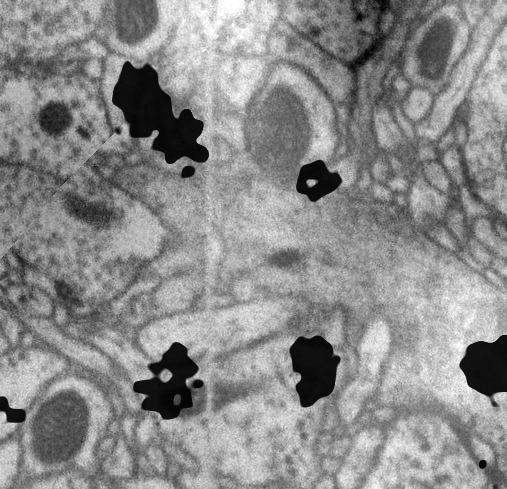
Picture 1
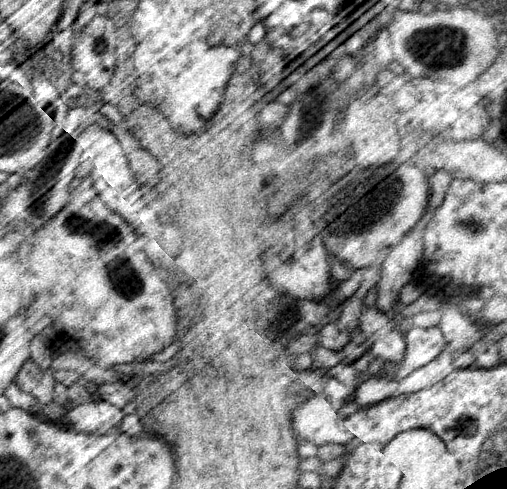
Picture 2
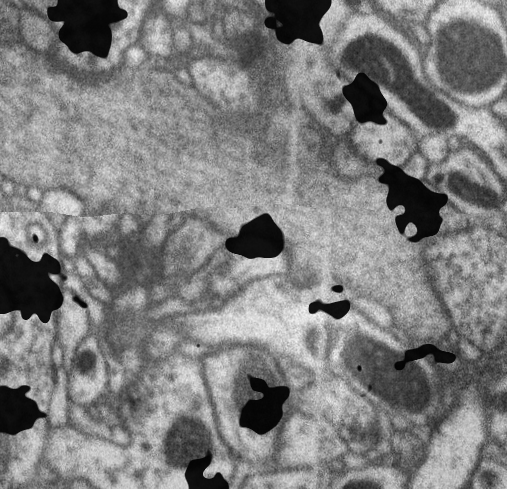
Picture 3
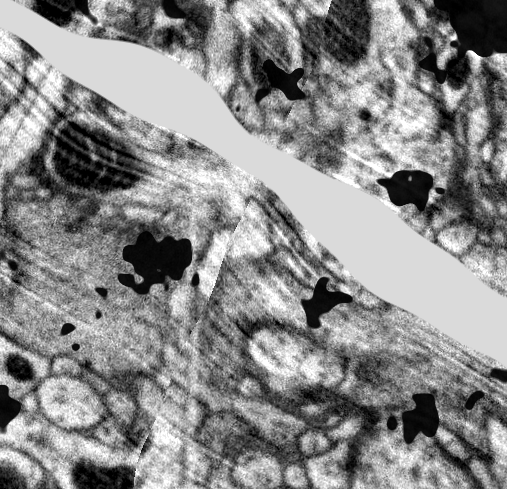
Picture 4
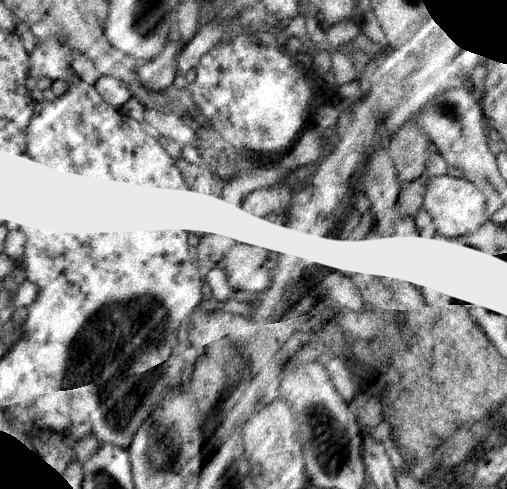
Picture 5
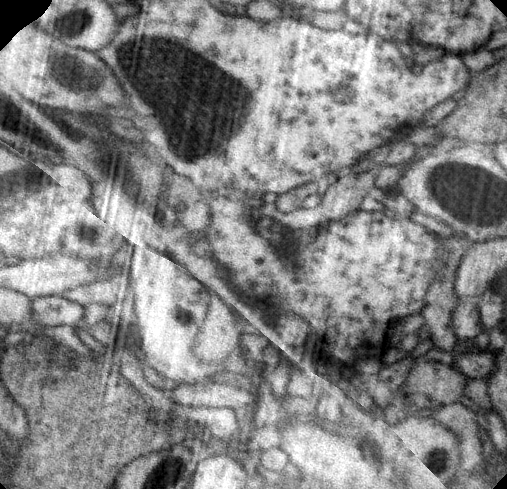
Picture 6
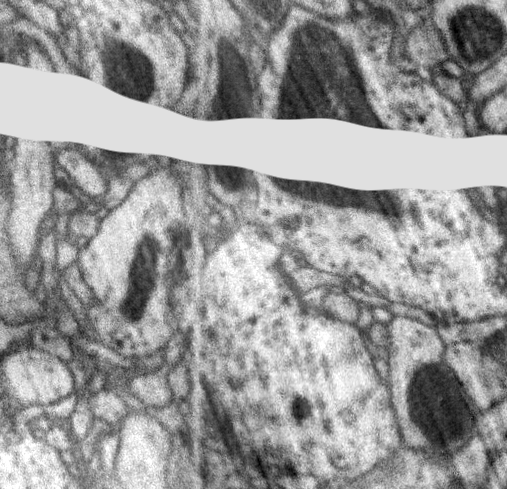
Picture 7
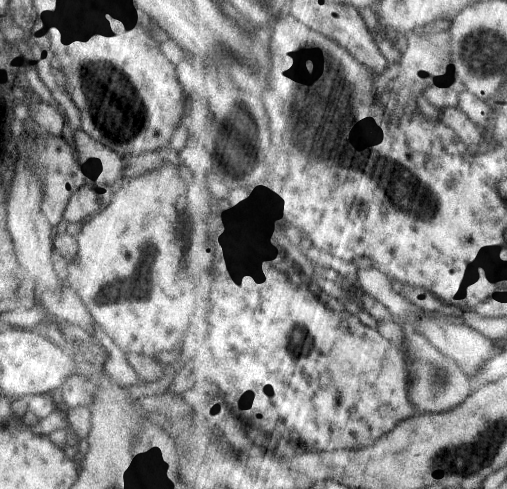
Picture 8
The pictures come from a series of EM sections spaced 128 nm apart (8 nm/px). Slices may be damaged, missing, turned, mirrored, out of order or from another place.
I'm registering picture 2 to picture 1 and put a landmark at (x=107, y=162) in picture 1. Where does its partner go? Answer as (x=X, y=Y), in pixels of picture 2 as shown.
(x=252, y=63)

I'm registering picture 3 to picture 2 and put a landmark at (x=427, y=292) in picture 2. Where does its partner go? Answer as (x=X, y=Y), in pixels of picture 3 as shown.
(x=145, y=389)

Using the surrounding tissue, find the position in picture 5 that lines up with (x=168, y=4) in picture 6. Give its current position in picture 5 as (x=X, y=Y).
(x=29, y=384)

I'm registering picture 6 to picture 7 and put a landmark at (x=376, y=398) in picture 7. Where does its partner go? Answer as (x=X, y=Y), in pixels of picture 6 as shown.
(x=418, y=230)

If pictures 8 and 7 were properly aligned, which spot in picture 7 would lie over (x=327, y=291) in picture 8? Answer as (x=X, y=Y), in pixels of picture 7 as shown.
(x=326, y=301)

